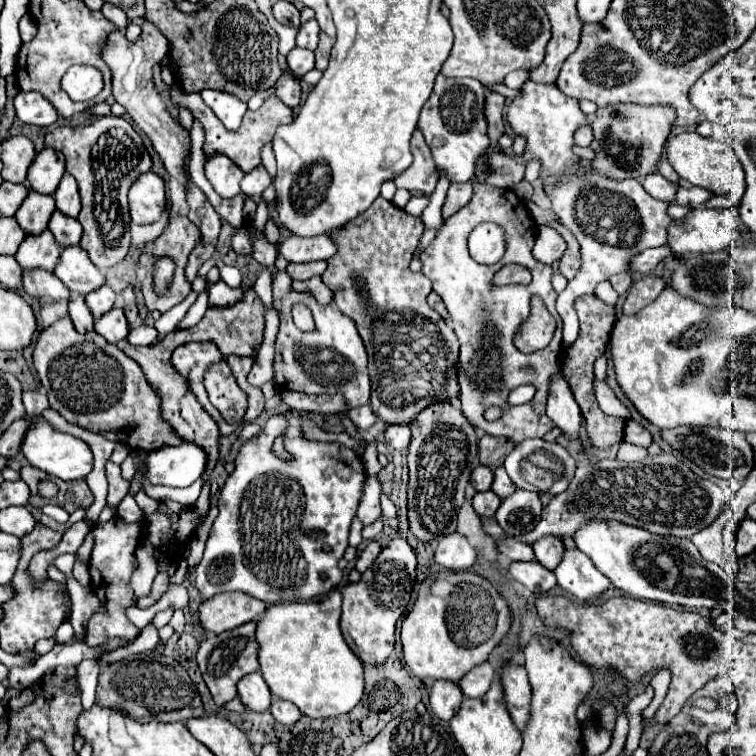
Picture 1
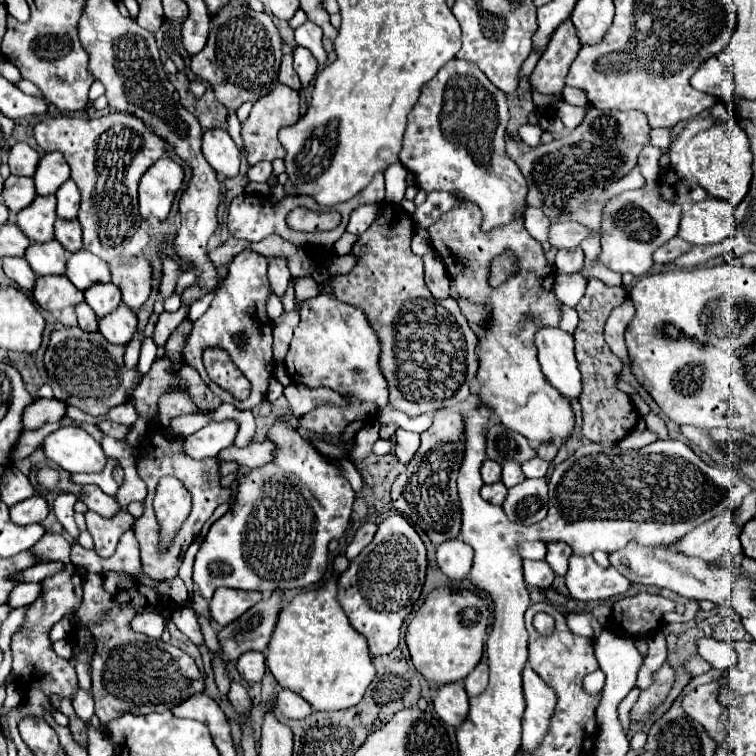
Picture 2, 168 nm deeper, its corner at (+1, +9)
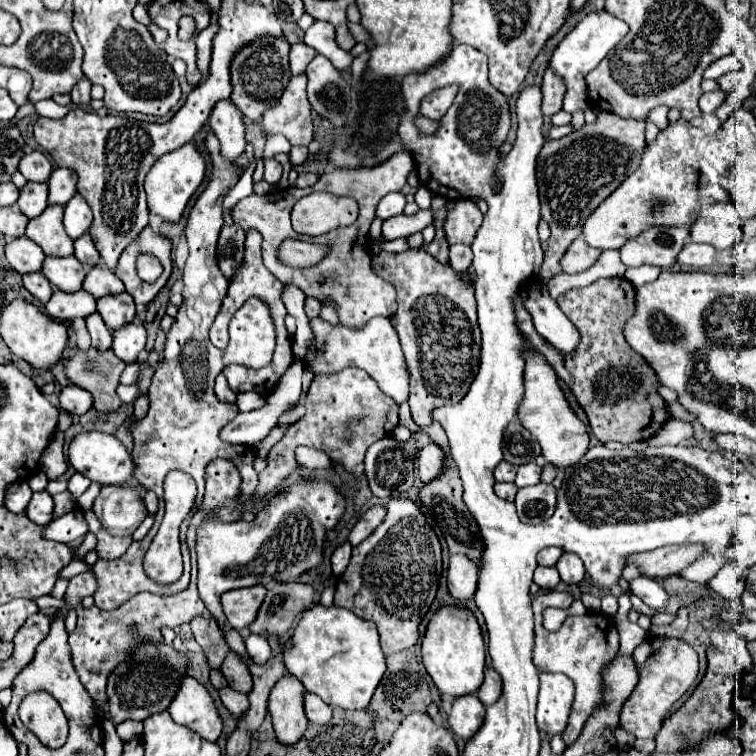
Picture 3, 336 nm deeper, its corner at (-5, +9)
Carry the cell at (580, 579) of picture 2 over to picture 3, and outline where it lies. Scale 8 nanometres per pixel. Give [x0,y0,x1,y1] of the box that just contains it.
[628,576,668,610]

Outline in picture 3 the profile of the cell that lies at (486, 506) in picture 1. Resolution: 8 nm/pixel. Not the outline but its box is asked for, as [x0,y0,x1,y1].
[494,484,518,502]

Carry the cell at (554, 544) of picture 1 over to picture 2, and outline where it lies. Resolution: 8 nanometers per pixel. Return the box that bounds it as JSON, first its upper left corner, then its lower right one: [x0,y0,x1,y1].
[546,542,572,576]

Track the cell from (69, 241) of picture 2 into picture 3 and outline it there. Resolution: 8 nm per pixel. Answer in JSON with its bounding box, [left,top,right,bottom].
[74,232,100,266]

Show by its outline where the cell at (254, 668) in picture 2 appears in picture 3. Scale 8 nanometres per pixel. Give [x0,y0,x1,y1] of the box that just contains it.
[244,634,272,666]

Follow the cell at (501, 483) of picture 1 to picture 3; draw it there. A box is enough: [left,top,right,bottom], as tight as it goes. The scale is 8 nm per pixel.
[514,462,542,488]

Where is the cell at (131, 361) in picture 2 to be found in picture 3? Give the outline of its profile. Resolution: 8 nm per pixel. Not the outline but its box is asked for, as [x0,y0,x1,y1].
[120,362,140,384]

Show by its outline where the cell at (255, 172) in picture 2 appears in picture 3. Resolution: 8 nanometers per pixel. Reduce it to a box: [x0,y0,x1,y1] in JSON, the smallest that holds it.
[264,158,282,184]

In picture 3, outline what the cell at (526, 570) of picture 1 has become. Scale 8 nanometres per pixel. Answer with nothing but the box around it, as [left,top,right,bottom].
[534,566,560,590]

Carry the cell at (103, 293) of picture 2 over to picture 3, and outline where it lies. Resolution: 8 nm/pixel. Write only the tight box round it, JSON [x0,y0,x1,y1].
[98,292,134,330]

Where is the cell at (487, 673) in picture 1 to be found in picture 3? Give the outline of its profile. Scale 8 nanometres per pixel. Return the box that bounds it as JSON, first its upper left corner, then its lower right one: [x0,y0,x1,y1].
[476,668,502,706]

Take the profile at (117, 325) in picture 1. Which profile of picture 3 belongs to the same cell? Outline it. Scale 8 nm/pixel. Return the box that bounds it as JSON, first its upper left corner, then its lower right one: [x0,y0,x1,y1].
[112,320,146,364]

